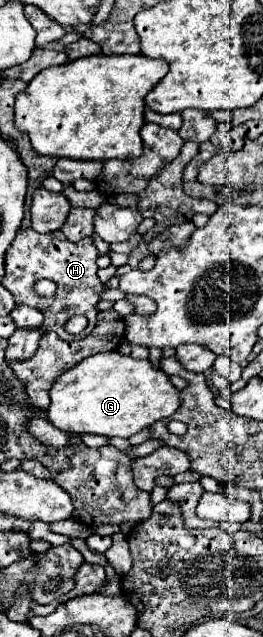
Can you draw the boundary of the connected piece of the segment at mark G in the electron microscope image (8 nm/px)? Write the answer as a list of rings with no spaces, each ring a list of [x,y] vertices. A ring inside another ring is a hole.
[[[110,351],[88,357],[78,367],[58,375],[50,389],[50,407],[46,409],[46,415],[56,429],[74,435],[94,433],[130,439],[154,421],[170,417],[178,405],[178,389],[168,381],[164,371],[154,369],[150,361]]]

